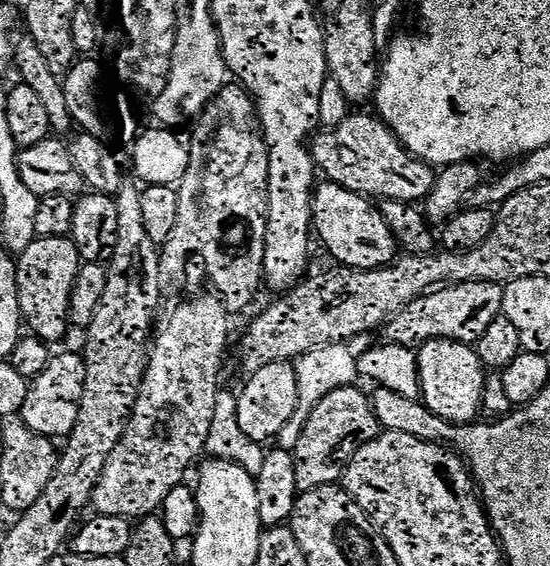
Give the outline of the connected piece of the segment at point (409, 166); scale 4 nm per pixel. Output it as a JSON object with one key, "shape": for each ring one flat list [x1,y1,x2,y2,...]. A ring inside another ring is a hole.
{"shape":[[348,113,346,120,340,126,334,127,330,132,323,132,319,139,316,137,313,142,313,155,316,167,327,173,326,177,337,185,354,194,361,194,371,200,403,201,412,204,419,204,430,196,434,188,436,171,428,166,426,162,420,162,418,158,412,158,404,150,395,134,387,127,382,118,371,114]]}

